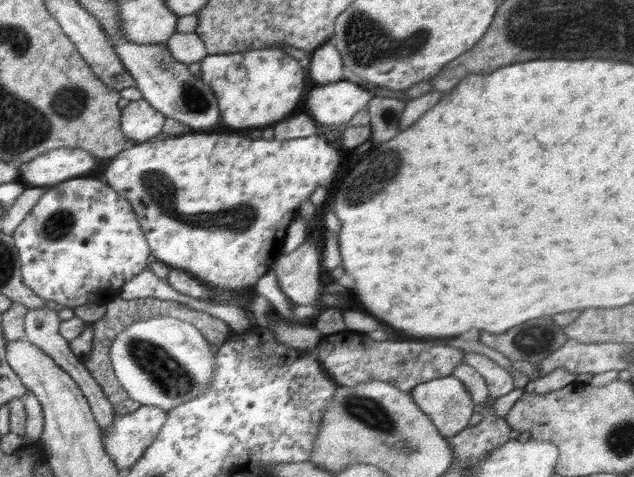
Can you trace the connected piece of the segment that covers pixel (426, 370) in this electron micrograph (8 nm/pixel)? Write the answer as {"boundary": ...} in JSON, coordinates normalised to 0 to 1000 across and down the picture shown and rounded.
{"boundary":[[[574,700],[568,709],[562,709],[554,717],[541,715],[535,706],[516,704],[511,706],[505,727],[497,734],[497,751],[506,761],[506,769],[516,778],[516,786],[532,805],[541,809],[560,809],[560,805],[579,805],[579,801],[604,799],[617,803],[636,822],[647,824],[655,809],[677,801],[685,792],[699,792],[708,788],[724,763],[730,763],[732,734],[689,719],[683,713],[662,717],[659,713],[623,713],[610,711],[607,717],[591,717],[582,709],[580,700]]]}

